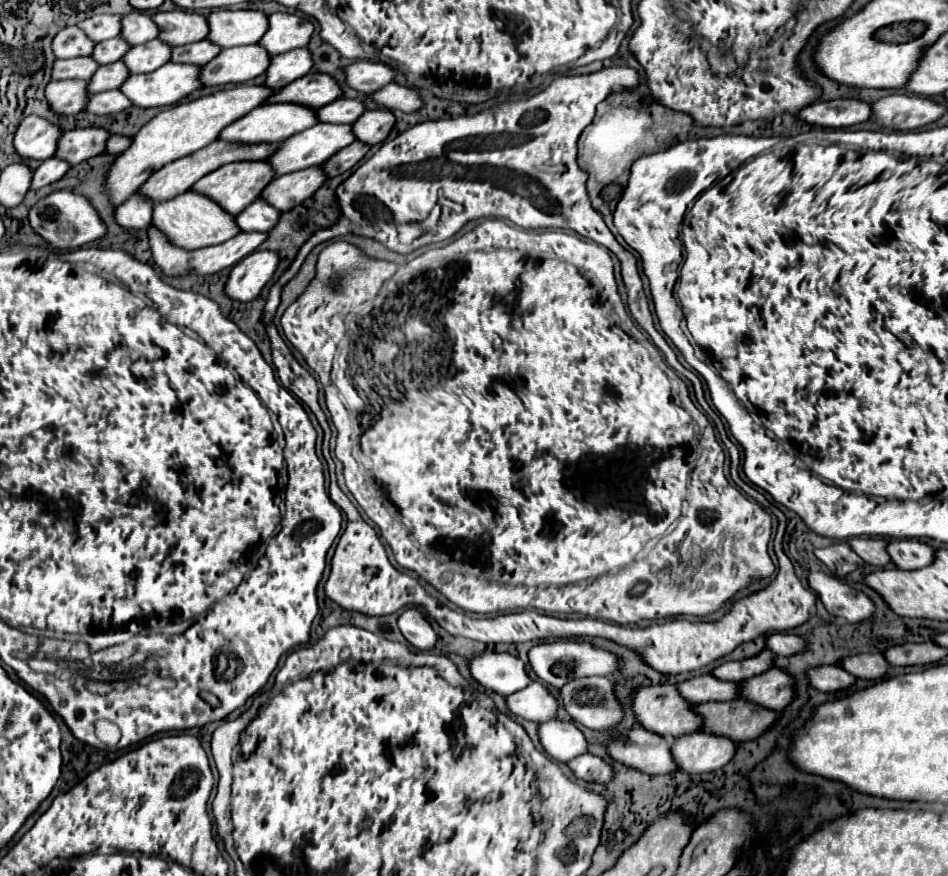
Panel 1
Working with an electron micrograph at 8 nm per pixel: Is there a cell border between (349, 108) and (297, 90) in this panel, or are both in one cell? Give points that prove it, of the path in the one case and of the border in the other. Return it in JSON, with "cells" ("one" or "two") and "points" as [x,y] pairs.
{"cells":"two","points":[[315,110],[319,109],[320,107],[324,107],[325,104],[334,102],[336,99],[342,97]]}

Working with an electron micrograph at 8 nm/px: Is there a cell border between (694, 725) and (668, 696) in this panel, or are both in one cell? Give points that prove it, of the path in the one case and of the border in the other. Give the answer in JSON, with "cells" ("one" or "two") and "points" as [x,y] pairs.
{"cells":"one","points":[[681,713]]}

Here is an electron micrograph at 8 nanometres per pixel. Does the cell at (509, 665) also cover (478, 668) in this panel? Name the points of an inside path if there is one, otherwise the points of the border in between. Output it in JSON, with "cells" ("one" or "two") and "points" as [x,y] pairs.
{"cells":"one","points":[[493,666]]}

